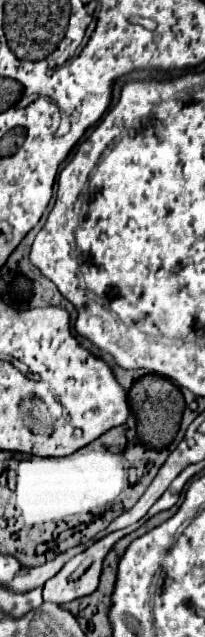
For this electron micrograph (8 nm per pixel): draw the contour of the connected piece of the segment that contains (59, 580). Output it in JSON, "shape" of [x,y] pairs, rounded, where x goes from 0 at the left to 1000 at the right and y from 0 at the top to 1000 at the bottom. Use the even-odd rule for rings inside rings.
{"shape":[[[429,865],[341,878],[254,909],[215,915],[215,943],[332,947],[439,934],[468,922],[449,922],[449,909],[429,909],[429,890],[449,890],[449,884],[429,884]]]}

